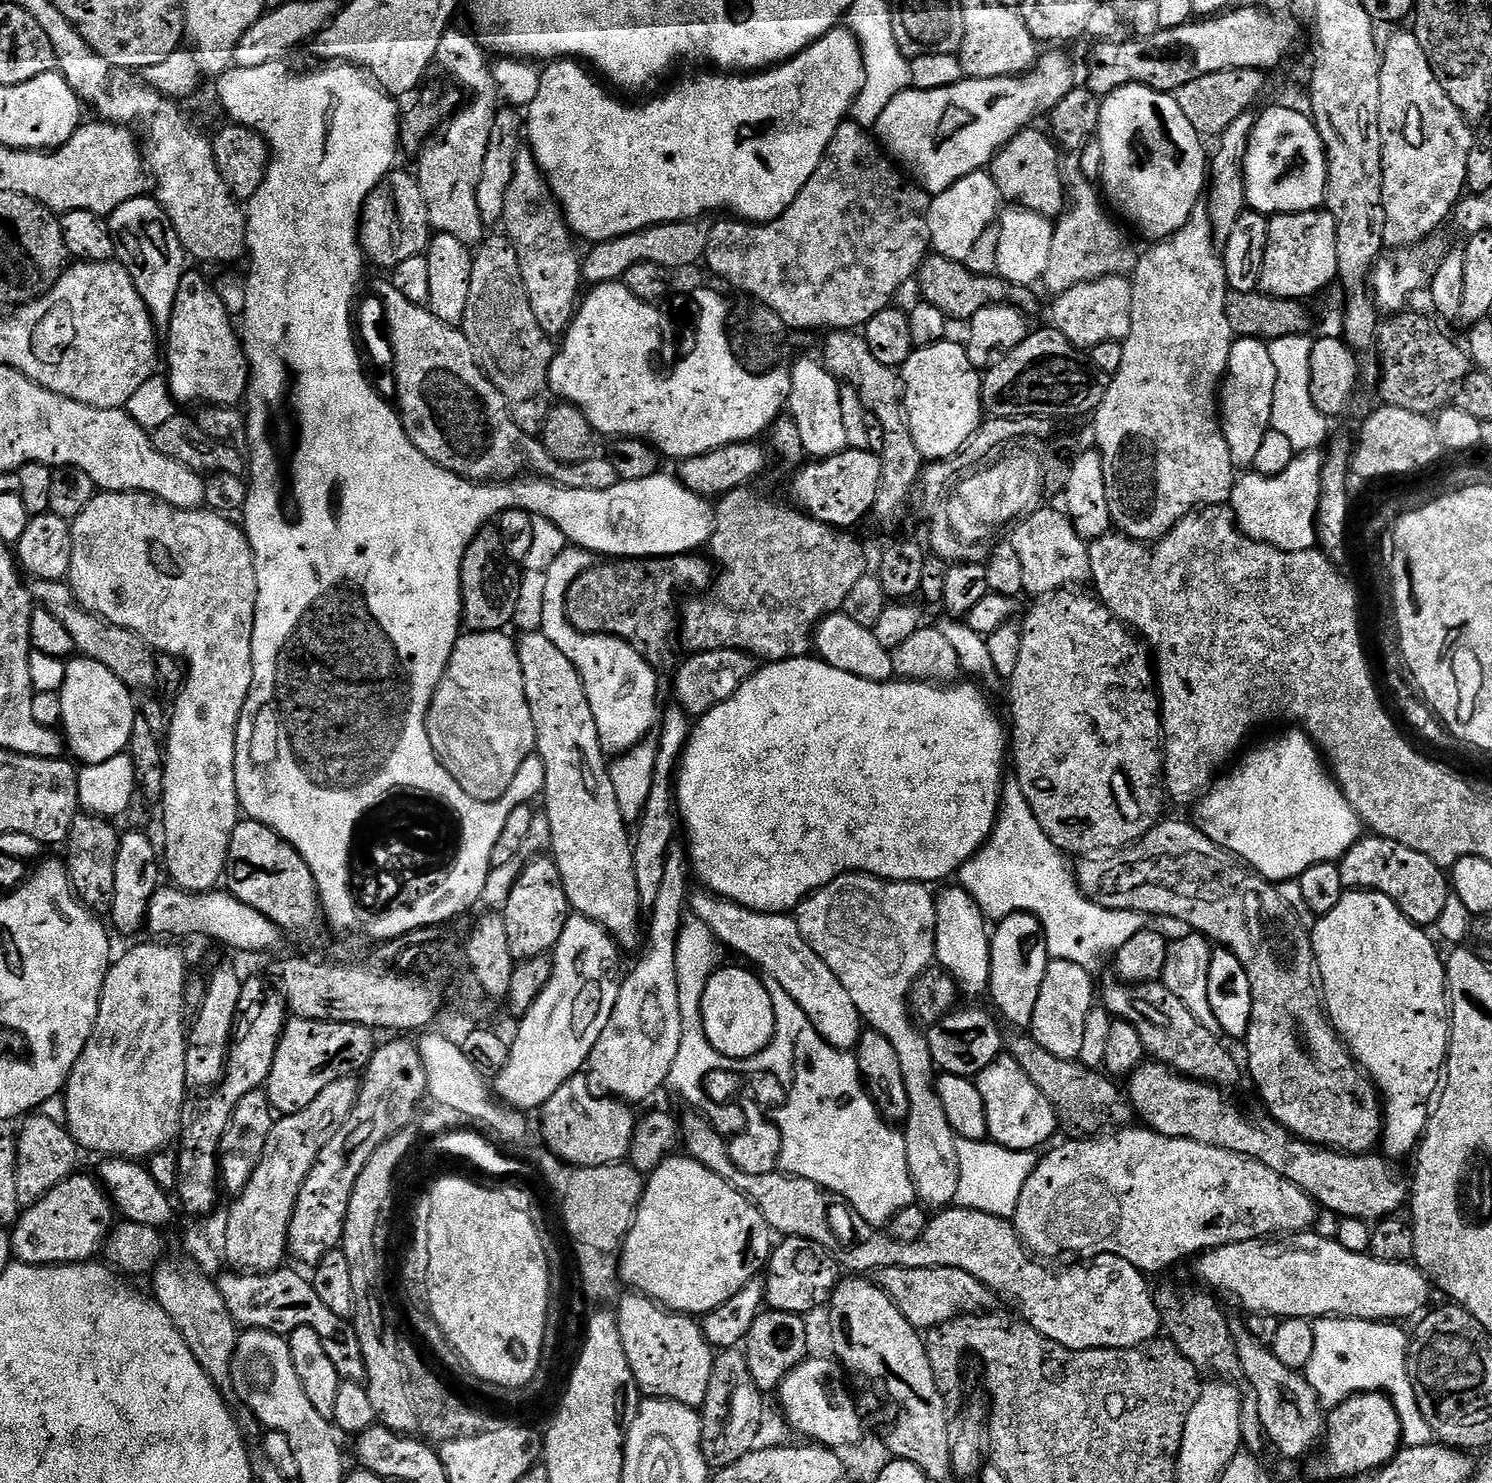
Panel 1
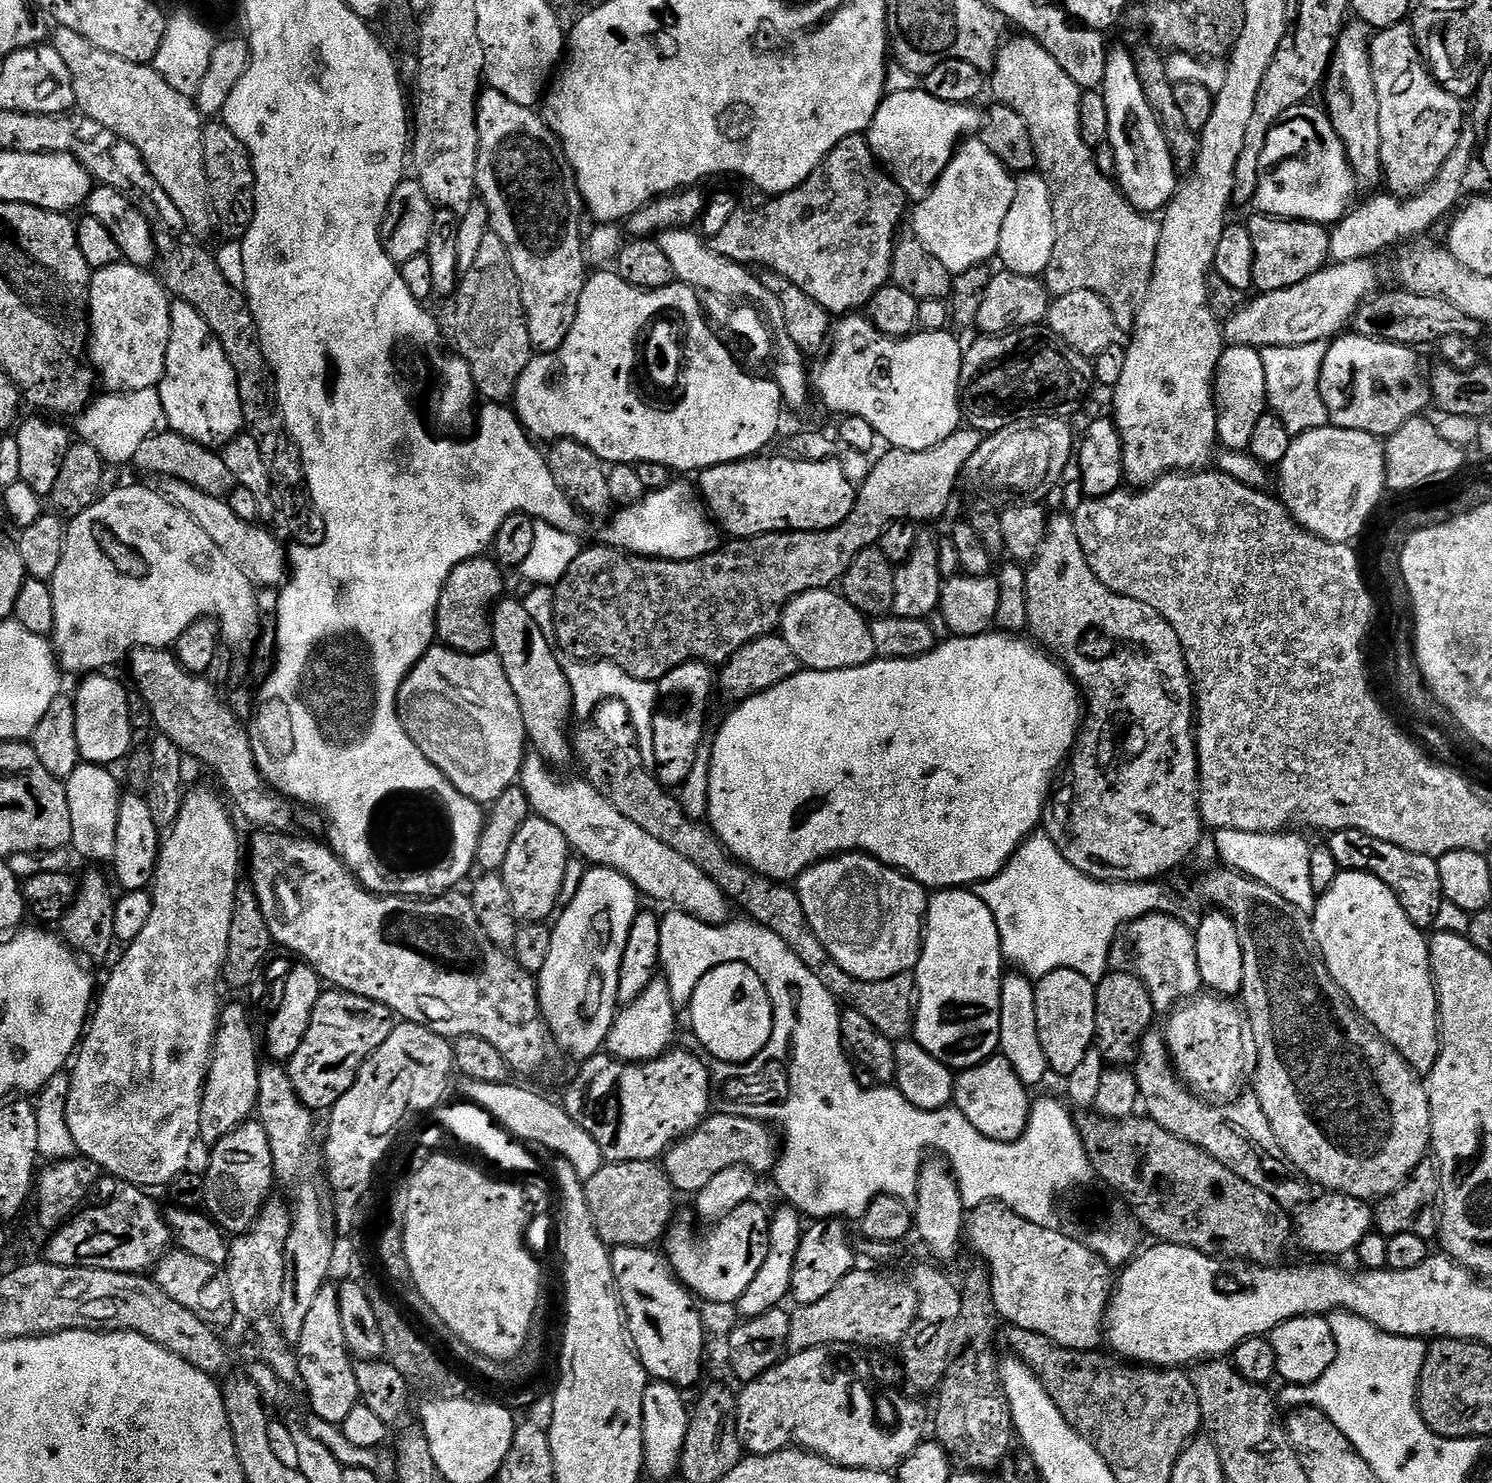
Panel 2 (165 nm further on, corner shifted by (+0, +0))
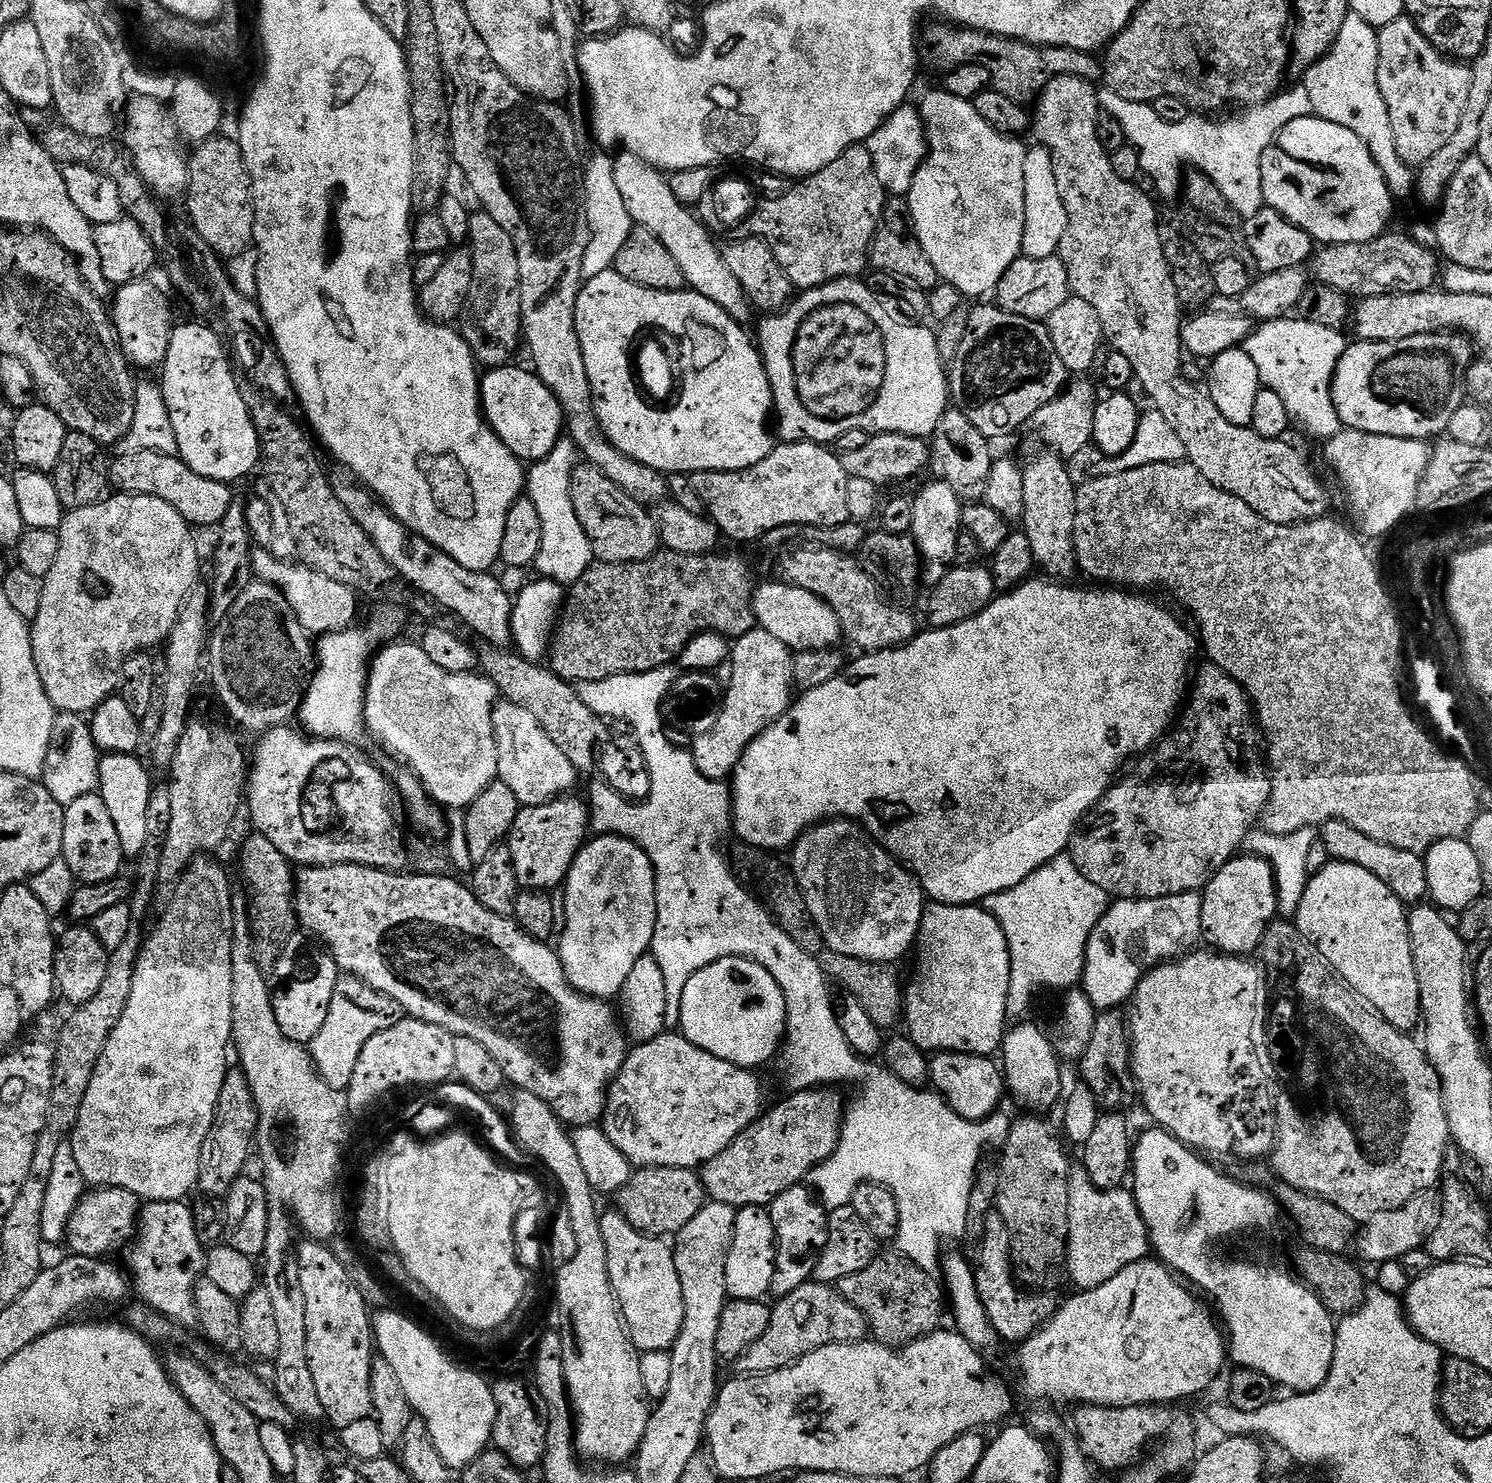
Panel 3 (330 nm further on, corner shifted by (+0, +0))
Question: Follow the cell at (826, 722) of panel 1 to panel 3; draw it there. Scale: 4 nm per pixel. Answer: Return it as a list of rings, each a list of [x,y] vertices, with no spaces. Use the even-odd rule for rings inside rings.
[[[1029,578],[1023,584],[1018,585],[1013,592],[997,595],[996,599],[986,606],[986,610],[982,610],[974,618],[970,618],[958,626],[927,630],[928,632],[921,631],[903,648],[891,648],[885,652],[869,652],[857,655],[857,660],[853,664],[851,661],[844,671],[839,672],[834,678],[830,678],[830,682],[826,682],[823,686],[818,686],[809,692],[797,695],[793,699],[792,705],[786,710],[786,714],[782,718],[775,720],[761,736],[754,738],[754,742],[750,742],[750,746],[742,754],[736,766],[736,771],[730,777],[732,818],[735,835],[740,835],[744,839],[743,843],[749,848],[758,848],[776,854],[779,848],[784,848],[784,850],[791,849],[796,839],[816,824],[823,824],[826,820],[851,820],[853,824],[859,824],[891,856],[895,856],[919,880],[925,897],[929,901],[938,904],[979,905],[988,895],[998,894],[1018,886],[1020,882],[1034,874],[1040,867],[1046,866],[1052,859],[1065,855],[1068,850],[1068,844],[1072,840],[1072,835],[1076,833],[1076,828],[1080,825],[1080,821],[1104,797],[1108,789],[1112,787],[1118,773],[1121,771],[1119,768],[1124,763],[1127,765],[1133,758],[1139,757],[1141,754],[1155,748],[1164,739],[1169,729],[1173,727],[1174,721],[1177,719],[1178,713],[1185,703],[1186,693],[1190,688],[1190,673],[1193,671],[1192,659],[1195,658],[1196,652],[1198,656],[1198,640],[1189,625],[1188,629],[1182,621],[1176,620],[1175,614],[1170,609],[1163,608],[1158,601],[1151,600],[1148,597],[1151,595],[1137,594],[1132,590],[1117,590],[1112,586],[1092,586],[1096,588],[1088,589],[1071,588],[1073,585],[1068,582],[1057,582],[1051,578],[1036,579]]]

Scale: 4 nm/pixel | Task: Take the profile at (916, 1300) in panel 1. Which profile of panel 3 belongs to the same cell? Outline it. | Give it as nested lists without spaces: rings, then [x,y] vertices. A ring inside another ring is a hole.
[[[803,1284],[794,1290],[794,1294],[779,1297],[775,1303],[771,1305],[766,1334],[736,1360],[734,1368],[740,1371],[737,1373],[741,1377],[777,1372],[822,1346],[861,1343],[870,1332],[868,1319],[839,1290],[827,1284]]]

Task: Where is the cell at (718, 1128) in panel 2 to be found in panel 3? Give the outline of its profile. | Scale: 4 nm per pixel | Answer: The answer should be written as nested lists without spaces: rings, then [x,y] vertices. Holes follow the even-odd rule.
[[[832,1086],[802,1088],[793,1091],[781,1104],[767,1109],[722,1154],[710,1158],[699,1169],[705,1197],[711,1203],[725,1204],[734,1209],[763,1208],[774,1202],[782,1190],[807,1181],[814,1170],[840,1141],[844,1125],[846,1096]]]

